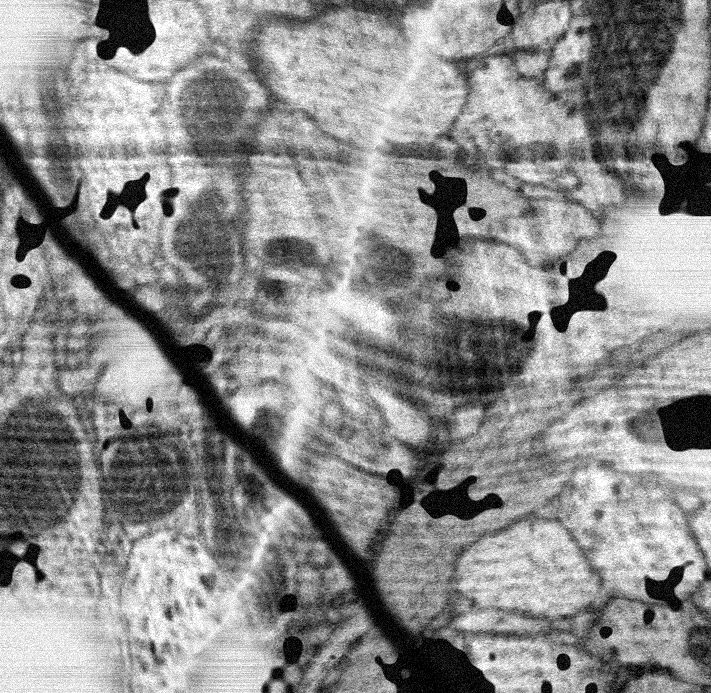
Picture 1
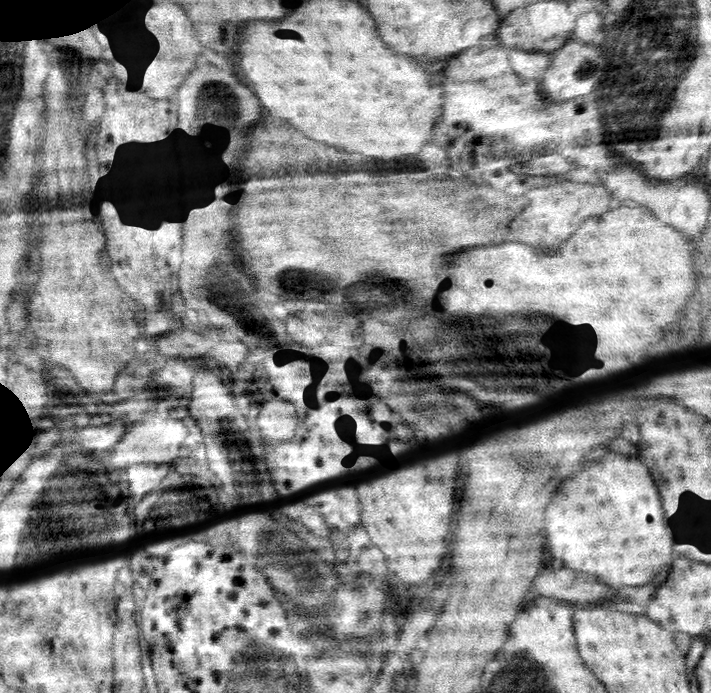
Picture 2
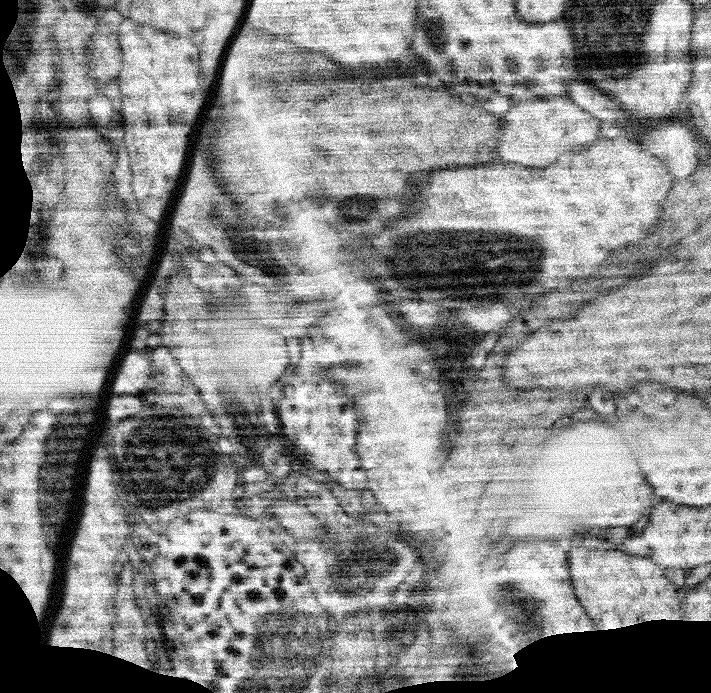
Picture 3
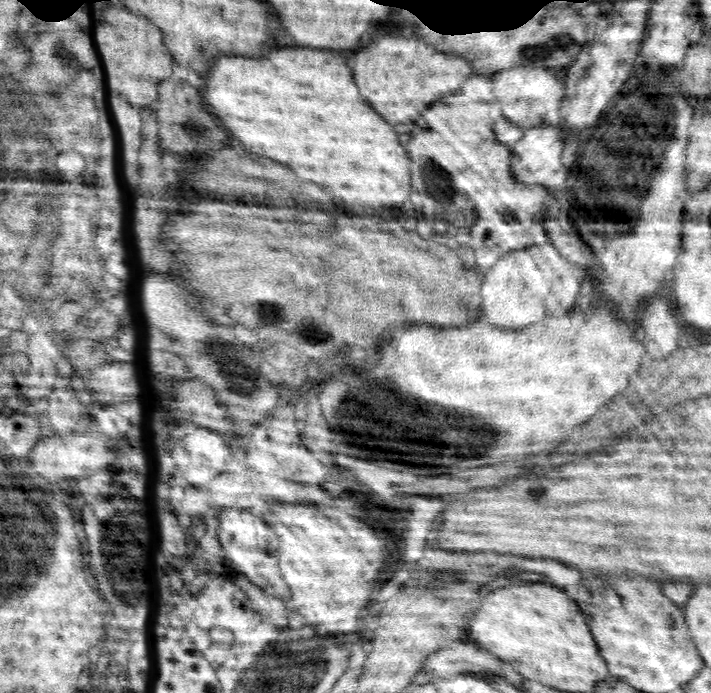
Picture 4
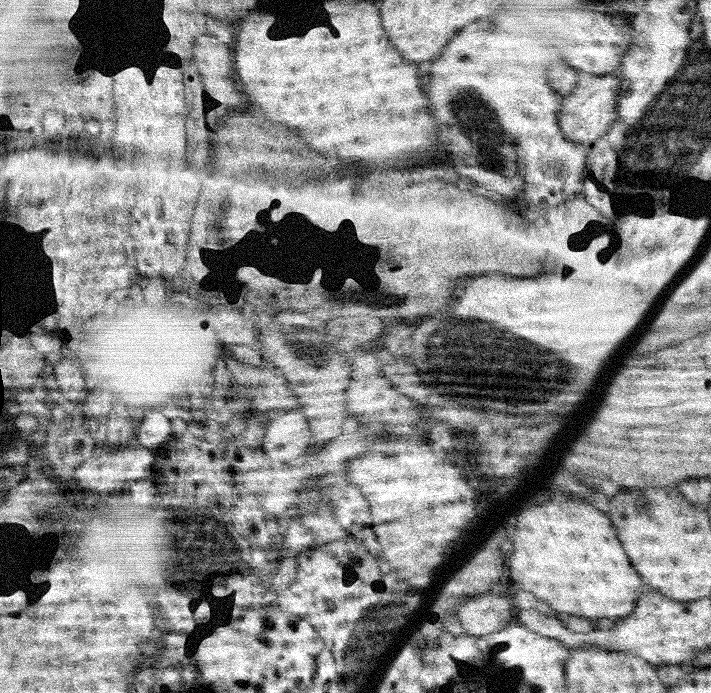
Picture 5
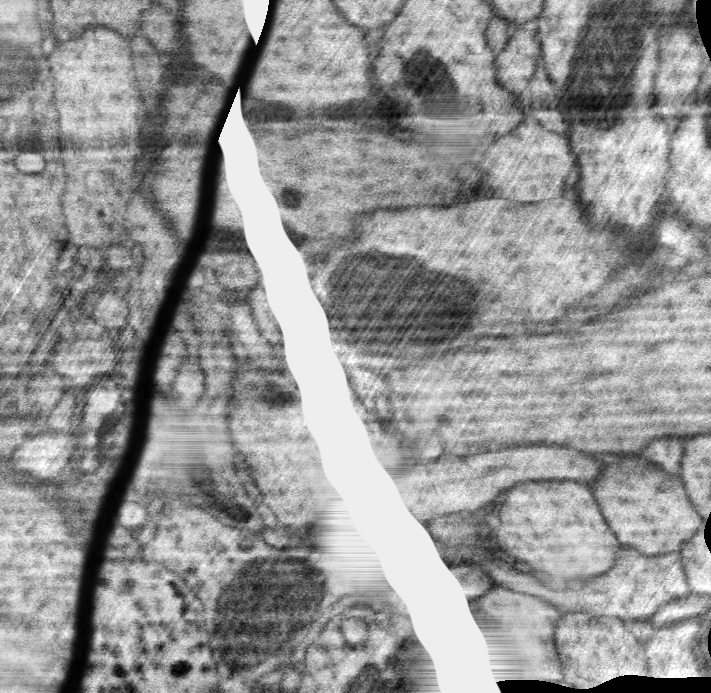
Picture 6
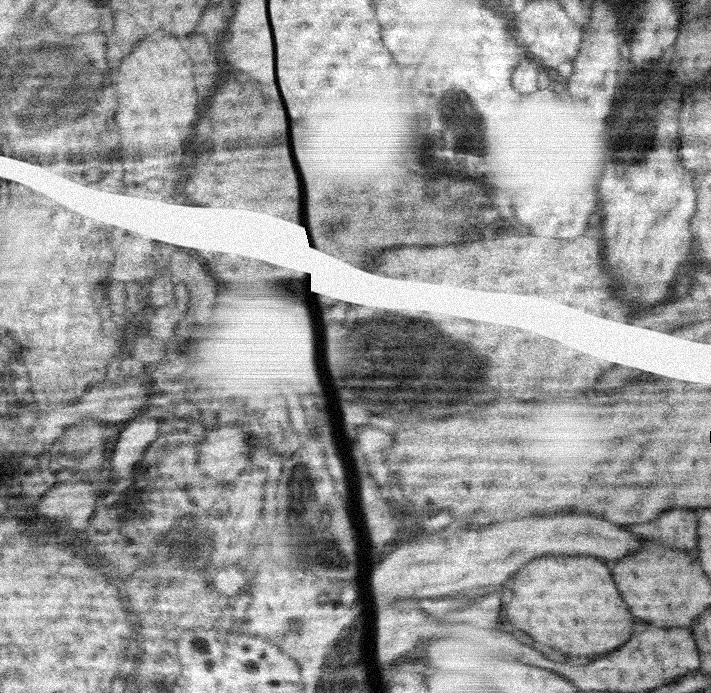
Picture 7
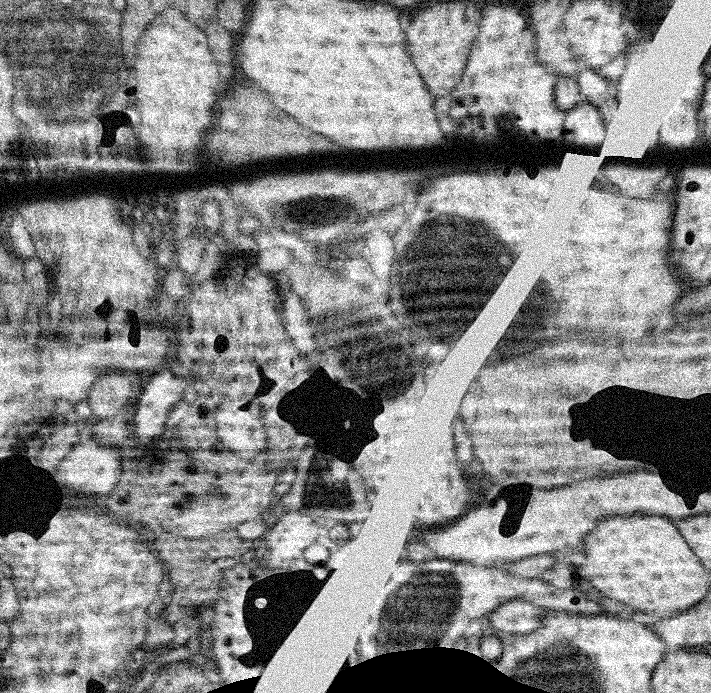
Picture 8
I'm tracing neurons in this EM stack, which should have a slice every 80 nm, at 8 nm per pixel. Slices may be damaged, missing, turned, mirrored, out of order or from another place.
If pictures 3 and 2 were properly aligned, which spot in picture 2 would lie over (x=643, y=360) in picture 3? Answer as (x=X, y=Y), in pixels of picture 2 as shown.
(x=665, y=389)

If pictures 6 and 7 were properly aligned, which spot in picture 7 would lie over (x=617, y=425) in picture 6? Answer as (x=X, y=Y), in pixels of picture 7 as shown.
(x=638, y=494)

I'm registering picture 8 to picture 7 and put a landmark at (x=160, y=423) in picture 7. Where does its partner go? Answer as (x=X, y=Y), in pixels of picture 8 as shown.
(x=192, y=379)

